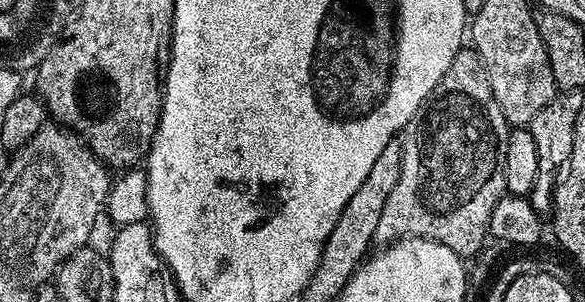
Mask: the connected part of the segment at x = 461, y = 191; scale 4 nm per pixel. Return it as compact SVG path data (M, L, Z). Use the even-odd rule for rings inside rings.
M461 47L455 58L451 58L447 74L439 78L439 86L431 90L400 137L399 182L395 182L395 190L391 190L387 206L383 206L379 226L375 226L374 241L378 245L388 246L394 240L403 240L406 236L422 236L443 242L443 246L451 246L451 250L463 258L476 257L481 243L489 236L491 214L502 196L506 195L503 158L507 154L510 131L511 125L503 118L499 102L495 102L485 63L477 57L472 47Z

